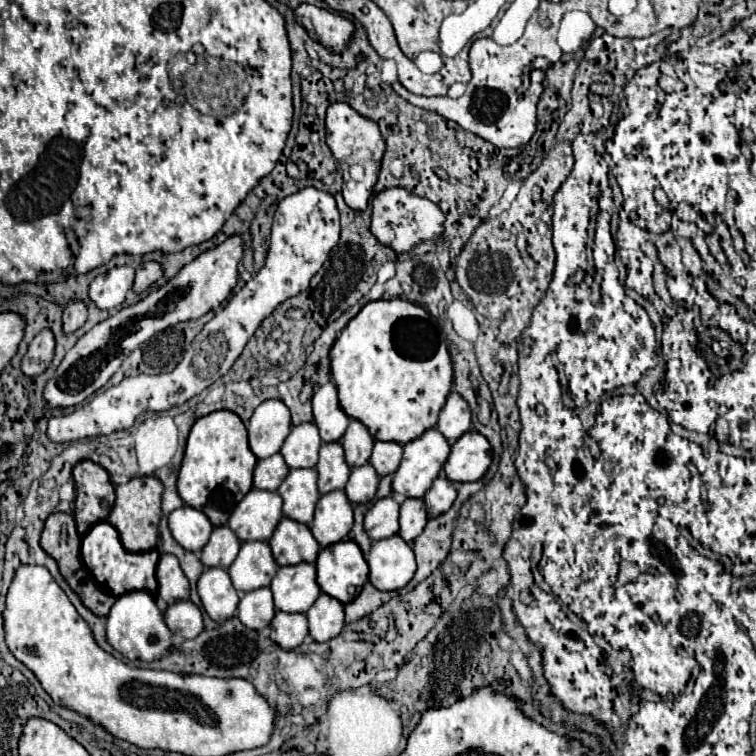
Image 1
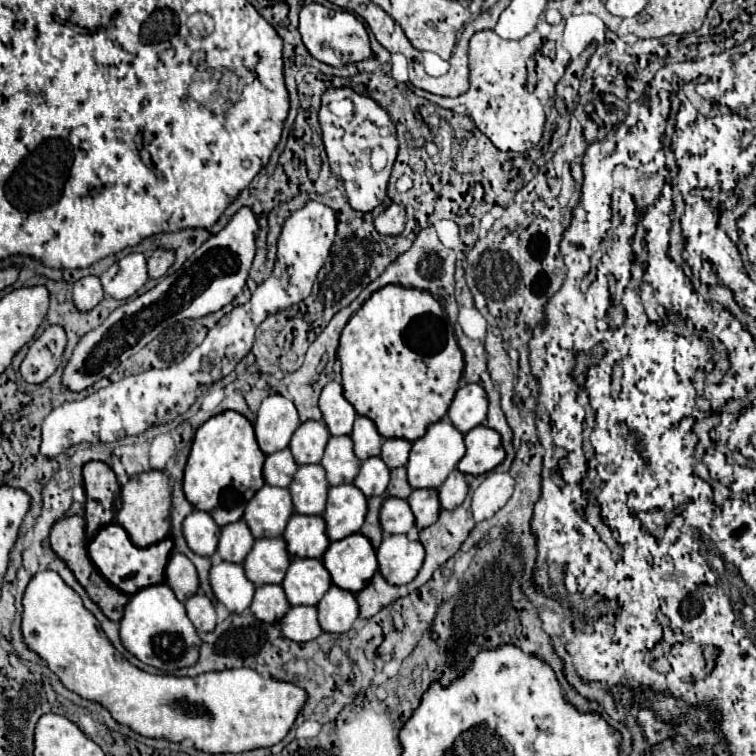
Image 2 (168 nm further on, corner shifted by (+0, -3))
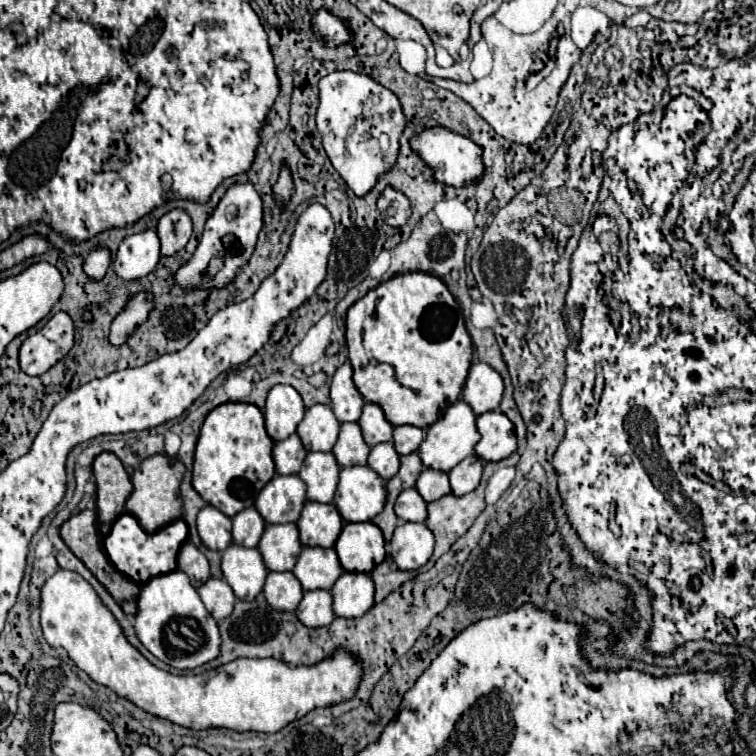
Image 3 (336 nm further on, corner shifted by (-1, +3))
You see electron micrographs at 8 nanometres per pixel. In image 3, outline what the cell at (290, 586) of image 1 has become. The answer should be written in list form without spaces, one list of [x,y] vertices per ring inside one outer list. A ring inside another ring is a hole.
[[[302,548],[292,574],[302,584],[302,590],[330,590],[342,574],[334,548]]]

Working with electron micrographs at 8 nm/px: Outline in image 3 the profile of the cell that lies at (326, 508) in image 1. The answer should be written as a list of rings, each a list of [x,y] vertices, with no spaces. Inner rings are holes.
[[[350,466],[340,470],[340,482],[334,496],[344,522],[370,522],[384,506],[384,480],[368,466]]]

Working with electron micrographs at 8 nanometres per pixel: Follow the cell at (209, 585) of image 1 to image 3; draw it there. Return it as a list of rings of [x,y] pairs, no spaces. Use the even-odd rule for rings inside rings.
[[[230,544],[222,554],[222,574],[238,600],[252,600],[260,594],[268,570],[258,548],[242,548]]]

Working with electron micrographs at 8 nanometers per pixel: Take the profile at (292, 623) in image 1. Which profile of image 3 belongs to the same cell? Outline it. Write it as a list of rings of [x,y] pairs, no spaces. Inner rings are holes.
[[[326,590],[304,592],[304,598],[296,608],[296,618],[308,628],[328,626],[334,620],[330,592]]]

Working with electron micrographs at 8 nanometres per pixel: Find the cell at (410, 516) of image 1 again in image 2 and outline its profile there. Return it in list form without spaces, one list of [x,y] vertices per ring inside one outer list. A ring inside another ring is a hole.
[[[415,488],[411,496],[407,498],[415,518],[417,518],[417,528],[423,530],[431,526],[439,518],[439,492],[435,488]]]

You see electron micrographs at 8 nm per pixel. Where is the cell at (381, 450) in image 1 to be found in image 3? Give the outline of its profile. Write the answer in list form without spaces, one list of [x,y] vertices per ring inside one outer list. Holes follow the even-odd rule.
[[[396,426],[394,428],[394,448],[400,456],[406,456],[406,454],[412,454],[418,450],[420,442],[424,440],[426,436],[426,430],[422,428],[416,428],[416,426]]]

